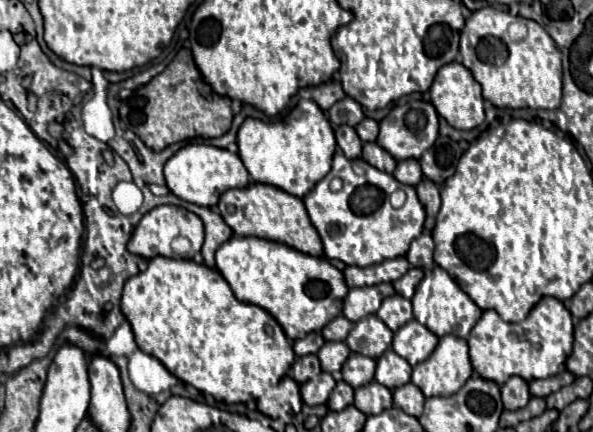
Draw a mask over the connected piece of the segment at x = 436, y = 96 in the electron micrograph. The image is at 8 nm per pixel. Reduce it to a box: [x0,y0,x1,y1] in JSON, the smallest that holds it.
[431,62,485,130]

